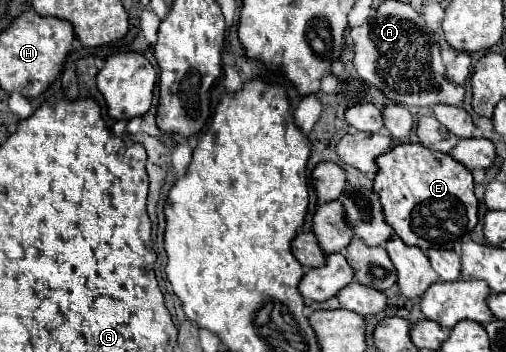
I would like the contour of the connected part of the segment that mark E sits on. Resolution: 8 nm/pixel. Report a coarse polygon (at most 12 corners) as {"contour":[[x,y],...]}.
{"contour":[[422,143],[378,157],[396,235],[454,249],[478,223],[470,169]]}

